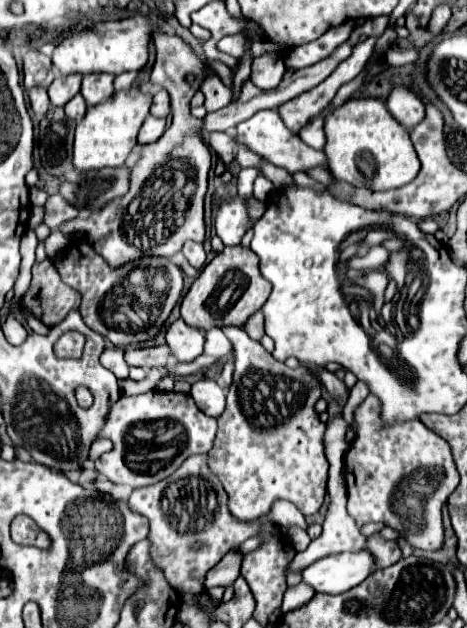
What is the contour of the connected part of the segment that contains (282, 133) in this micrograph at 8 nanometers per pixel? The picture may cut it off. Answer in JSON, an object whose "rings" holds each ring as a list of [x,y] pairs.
{"rings":[[[257,111],[251,119],[247,121],[241,121],[237,127],[237,135],[235,135],[235,141],[239,145],[245,145],[249,151],[257,153],[261,159],[277,165],[277,167],[283,167],[287,169],[289,173],[295,173],[295,171],[307,171],[309,167],[315,167],[315,165],[325,165],[325,155],[323,151],[315,151],[311,147],[307,147],[301,137],[293,131],[289,131],[283,123],[283,119],[279,117],[277,111]]]}

